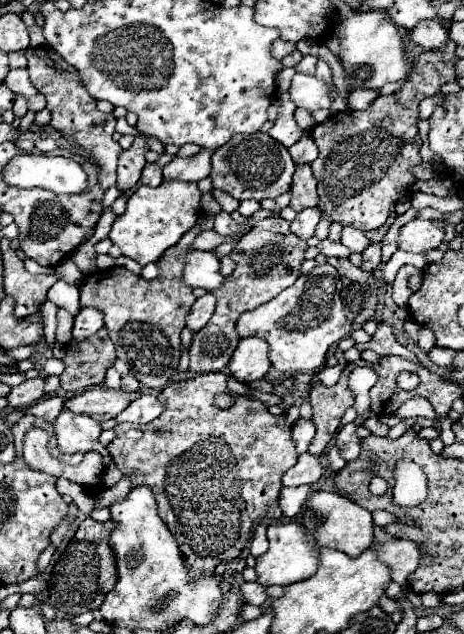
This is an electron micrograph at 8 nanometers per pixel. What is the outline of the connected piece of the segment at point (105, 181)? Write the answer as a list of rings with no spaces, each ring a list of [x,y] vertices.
[[[28,47],[26,51],[28,59],[28,73],[32,85],[46,97],[46,109],[52,115],[50,127],[54,127],[64,139],[70,139],[76,147],[82,147],[94,165],[98,167],[98,183],[106,191],[116,185],[116,161],[122,153],[120,143],[112,139],[116,117],[100,113],[96,109],[96,99],[88,95],[88,91],[82,87],[80,75],[70,67],[58,53],[54,53],[50,47]]]

